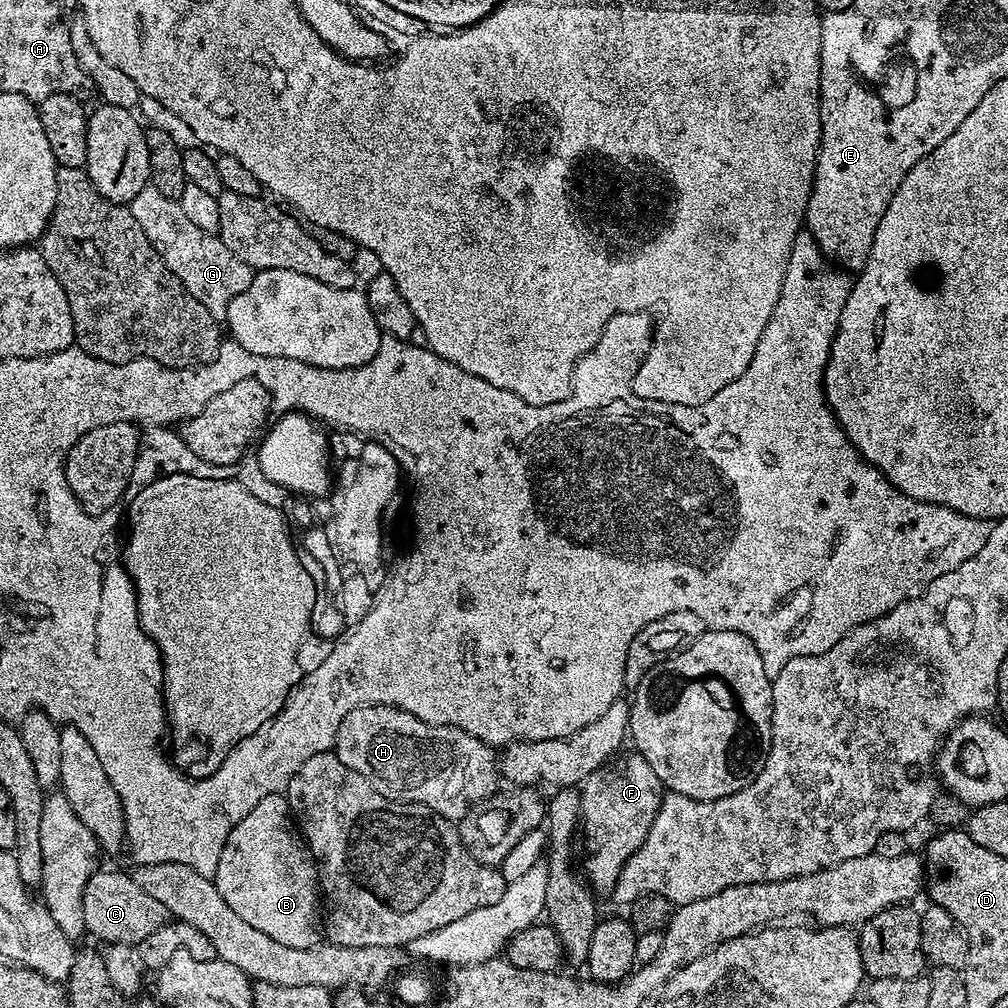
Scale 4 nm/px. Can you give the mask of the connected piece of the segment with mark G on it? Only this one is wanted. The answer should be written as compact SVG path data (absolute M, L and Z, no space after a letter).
M149 186L134 197L130 207L138 226L142 226L142 234L150 238L162 262L166 262L169 270L180 279L184 289L198 298L198 302L210 310L213 318L227 321L230 302L234 302L234 298L238 298L238 294L250 286L254 269L242 262L242 258L230 254L219 235L198 230L194 222L189 222L179 200L166 198L166 194L158 194L158 190Z

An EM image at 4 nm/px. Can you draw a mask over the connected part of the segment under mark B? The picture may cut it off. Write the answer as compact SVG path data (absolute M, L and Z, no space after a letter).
M287 795L267 796L262 798L262 802L258 802L258 806L254 808L234 828L226 846L222 850L222 858L218 860L218 870L214 877L214 883L218 894L222 894L222 898L226 898L226 906L230 906L230 910L234 910L234 914L238 914L238 918L243 918L245 922L250 922L250 926L254 926L254 930L262 930L262 934L266 934L269 938L274 938L274 942L282 942L282 946L294 946L295 948L313 948L322 940L322 889L320 886L320 877L316 870L316 860L312 856L312 852L308 849L308 844L304 841L303 835L298 831L298 825L292 814L292 807L288 804Z

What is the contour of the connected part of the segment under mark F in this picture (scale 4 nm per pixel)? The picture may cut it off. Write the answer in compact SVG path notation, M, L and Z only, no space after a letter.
M635 750L629 752L629 756L620 754L609 760L603 768L587 776L582 785L582 840L584 836L584 848L589 852L583 871L597 893L611 893L615 889L624 864L646 842L666 795L650 761Z

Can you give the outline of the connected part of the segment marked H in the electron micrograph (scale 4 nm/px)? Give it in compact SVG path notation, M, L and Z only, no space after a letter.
M371 704L350 710L336 735L334 751L337 758L350 766L350 770L358 770L362 778L371 780L386 798L402 800L406 804L421 804L453 822L463 821L473 809L496 795L502 784L502 768L498 763L497 749L493 745L478 739L474 734L466 734L466 730L427 724L414 714L385 704Z

